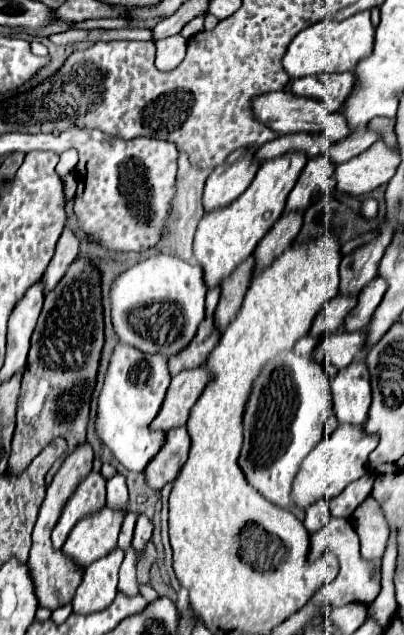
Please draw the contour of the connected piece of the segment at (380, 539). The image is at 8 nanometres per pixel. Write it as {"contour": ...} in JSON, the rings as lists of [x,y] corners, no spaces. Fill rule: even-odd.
{"contour":[[[368,497],[352,515],[354,529],[360,537],[360,553],[366,561],[382,563],[386,543],[388,543],[388,523],[382,515],[380,505]]]}

